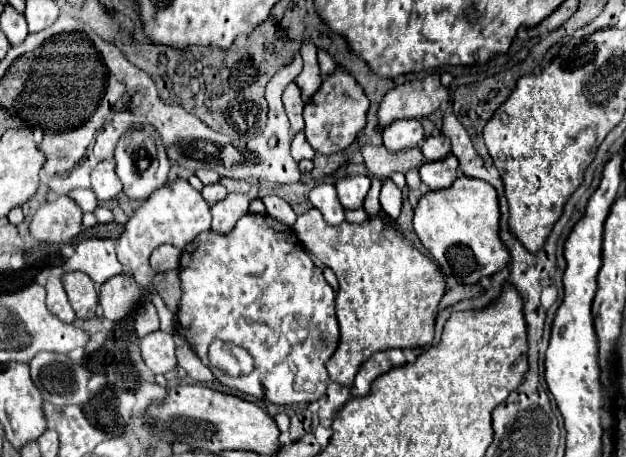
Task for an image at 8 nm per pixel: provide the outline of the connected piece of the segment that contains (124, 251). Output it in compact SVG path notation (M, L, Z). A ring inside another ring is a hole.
M176 179L174 183L168 183L160 187L158 191L154 191L132 213L124 233L118 239L118 247L116 247L118 259L126 267L126 271L136 279L136 283L140 283L142 287L148 287L148 283L152 283L152 277L154 277L154 271L148 263L150 253L164 243L184 249L188 243L194 241L196 235L210 229L210 221L212 221L210 207L200 195L200 191L196 191L186 179Z

